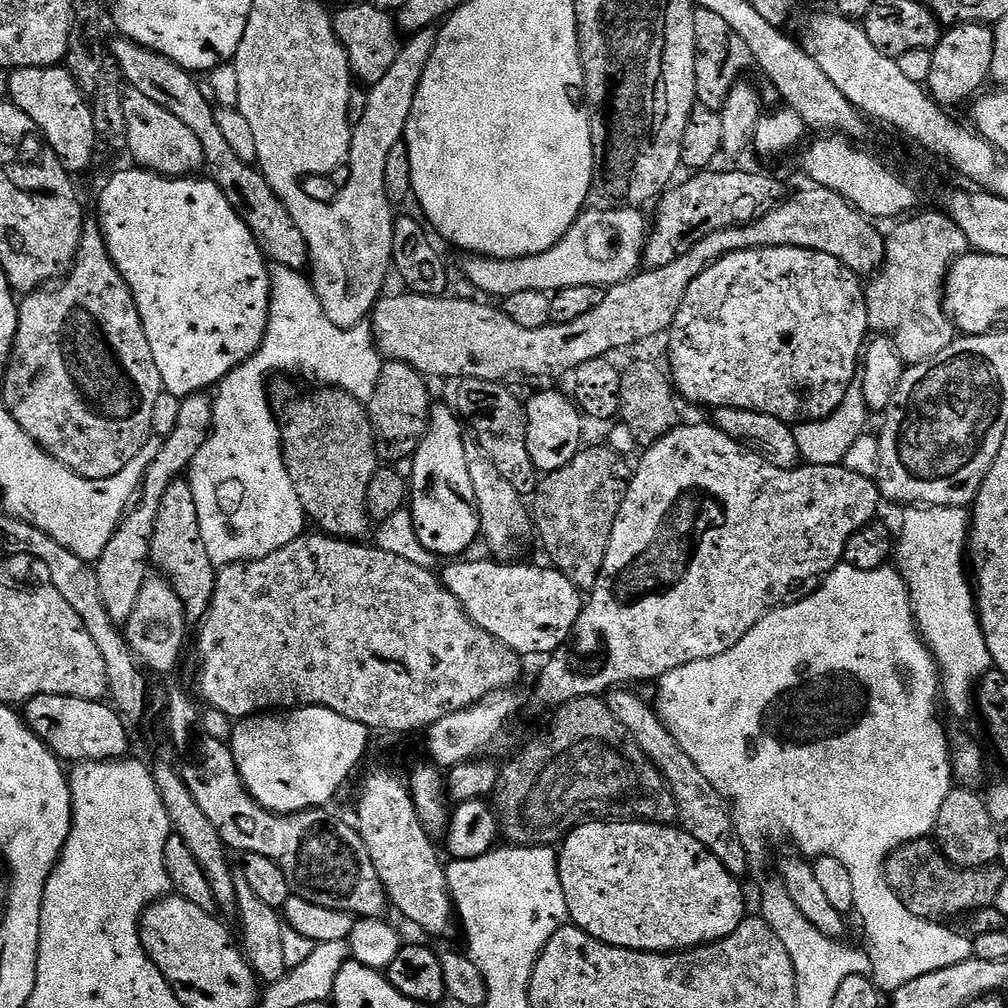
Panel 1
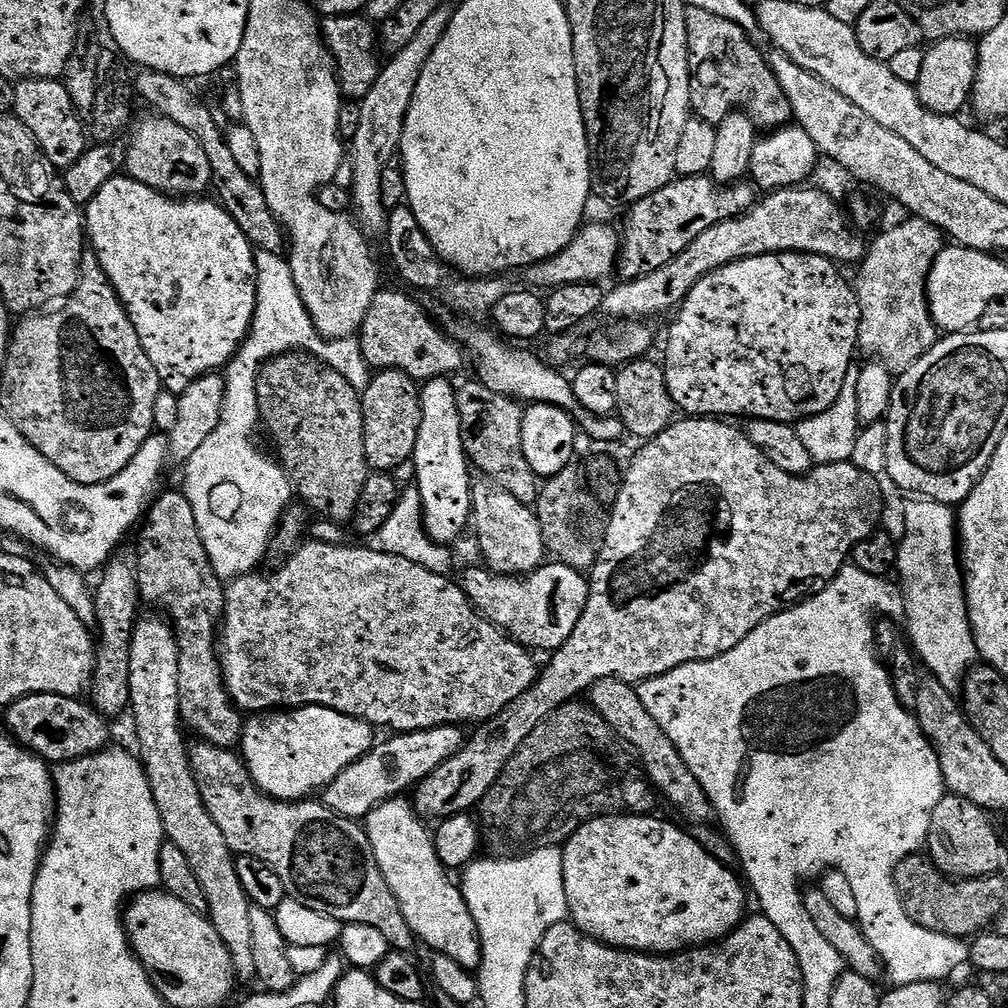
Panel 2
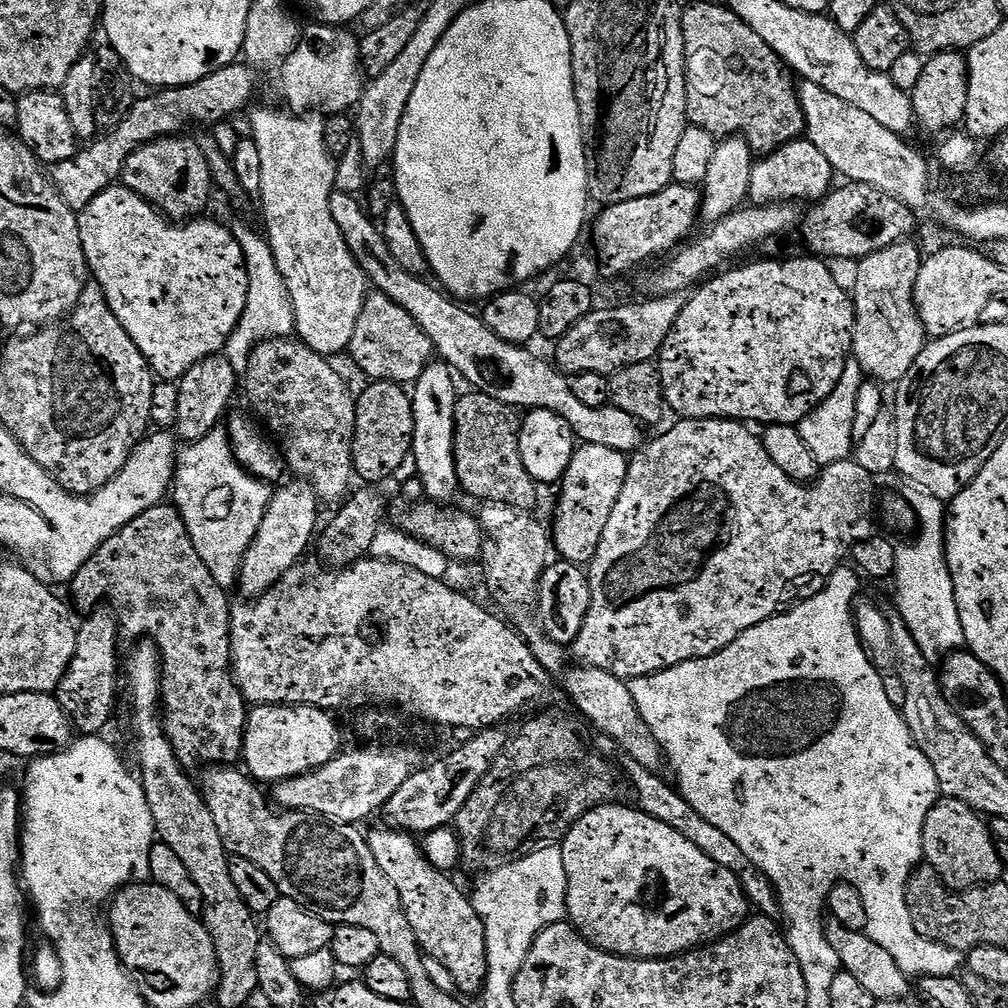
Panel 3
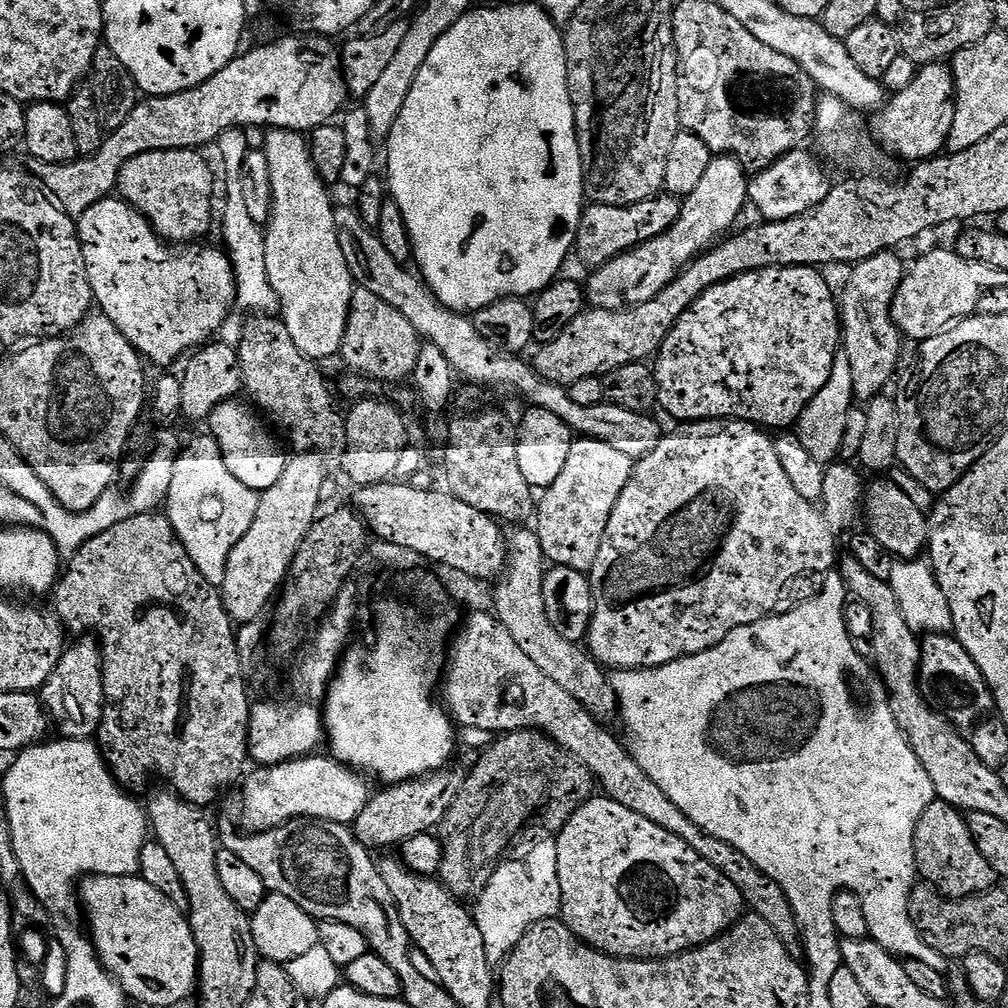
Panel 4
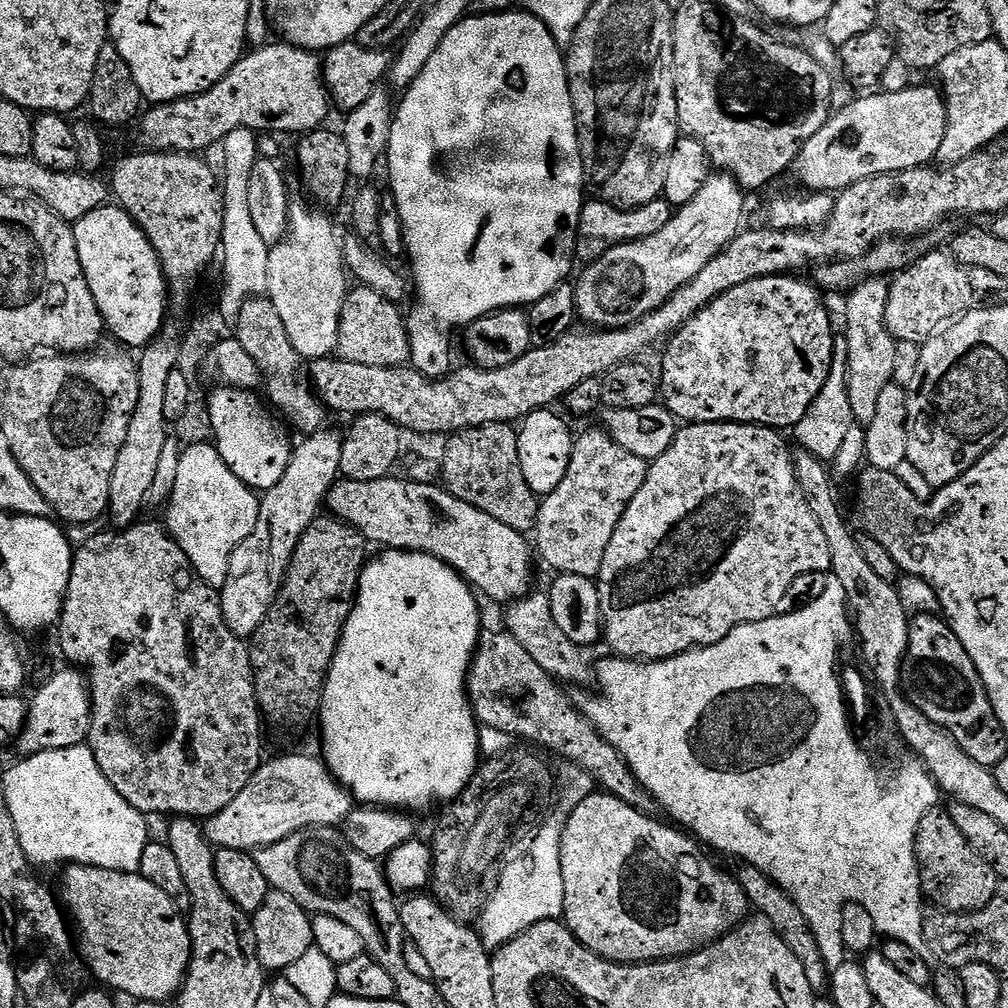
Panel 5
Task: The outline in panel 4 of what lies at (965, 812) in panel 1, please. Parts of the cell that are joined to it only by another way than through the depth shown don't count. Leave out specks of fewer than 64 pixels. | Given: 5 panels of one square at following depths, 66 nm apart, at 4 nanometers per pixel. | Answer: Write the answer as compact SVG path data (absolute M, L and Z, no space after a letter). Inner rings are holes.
M932 800L930 806L922 810L922 818L918 818L914 834L914 850L919 879L948 900L966 900L969 896L979 896L981 892L990 892L997 887L996 871L982 856L982 850L978 850L965 813L945 800Z

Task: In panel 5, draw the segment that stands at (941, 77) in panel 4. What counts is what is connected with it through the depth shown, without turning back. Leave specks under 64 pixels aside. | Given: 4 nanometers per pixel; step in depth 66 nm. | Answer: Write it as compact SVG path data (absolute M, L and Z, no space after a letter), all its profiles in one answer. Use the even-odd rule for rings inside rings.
M910 86L906 90L898 90L897 92L886 92L883 90L873 91L871 94L860 94L857 100L849 102L845 108L837 107L835 111L828 117L828 121L822 126L822 130L818 130L818 134L814 134L814 138L810 138L802 146L802 150L798 154L796 163L794 165L794 173L805 185L803 186L809 192L830 192L839 194L844 189L854 186L854 182L862 182L871 176L881 176L887 172L901 172L902 170L910 170L911 168L923 168L933 163L932 159L937 159L940 156L940 147L942 146L942 138L946 134L946 126L948 125L948 106L942 95L939 87L933 88L916 88L917 86Z

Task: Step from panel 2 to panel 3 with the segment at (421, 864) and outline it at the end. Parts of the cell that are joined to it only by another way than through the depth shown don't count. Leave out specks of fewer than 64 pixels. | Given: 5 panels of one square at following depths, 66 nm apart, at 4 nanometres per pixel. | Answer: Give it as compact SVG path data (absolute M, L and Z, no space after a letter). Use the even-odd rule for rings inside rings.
M379 826L371 833L367 833L366 839L374 858L378 862L378 870L390 878L390 886L398 890L398 898L402 902L402 910L410 922L410 930L414 930L414 938L418 938L420 951L425 956L432 956L434 962L442 962L446 970L450 972L450 978L454 978L456 992L465 997L483 993L486 982L486 934L484 923L480 915L474 910L469 893L463 892L451 879L451 875L439 872L428 860L424 859L424 851L419 843L416 844L411 835L387 826Z

